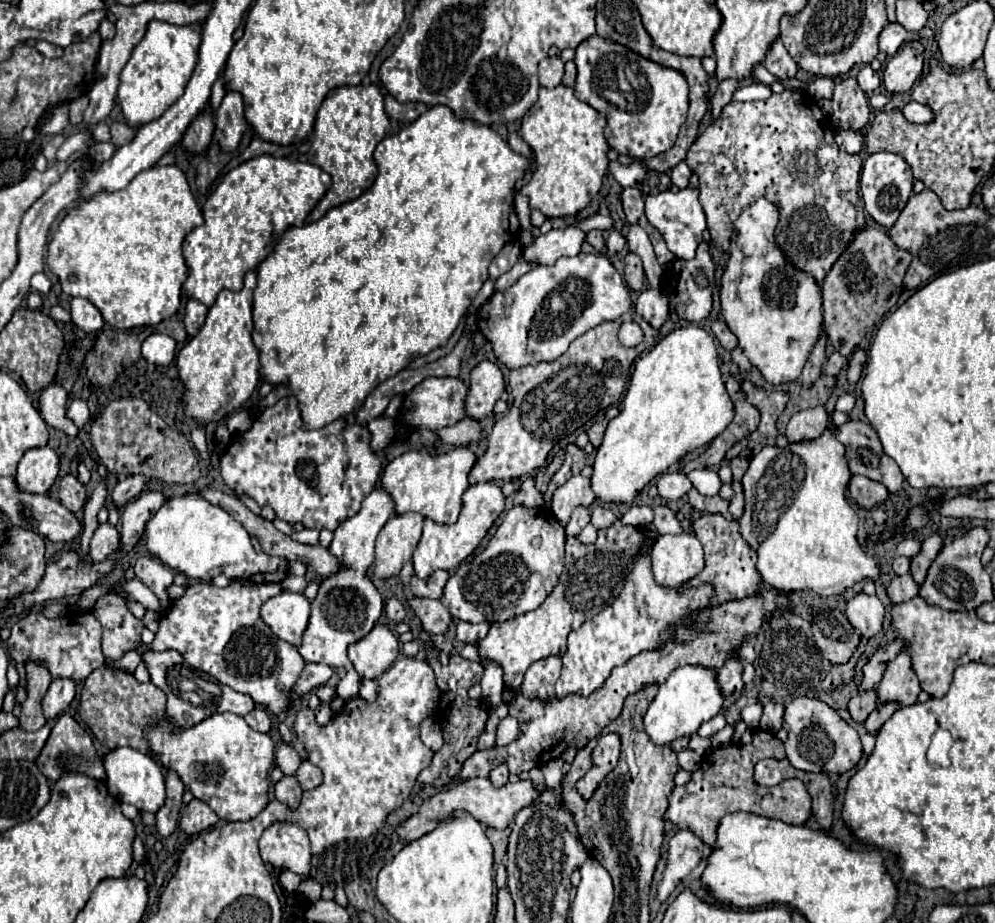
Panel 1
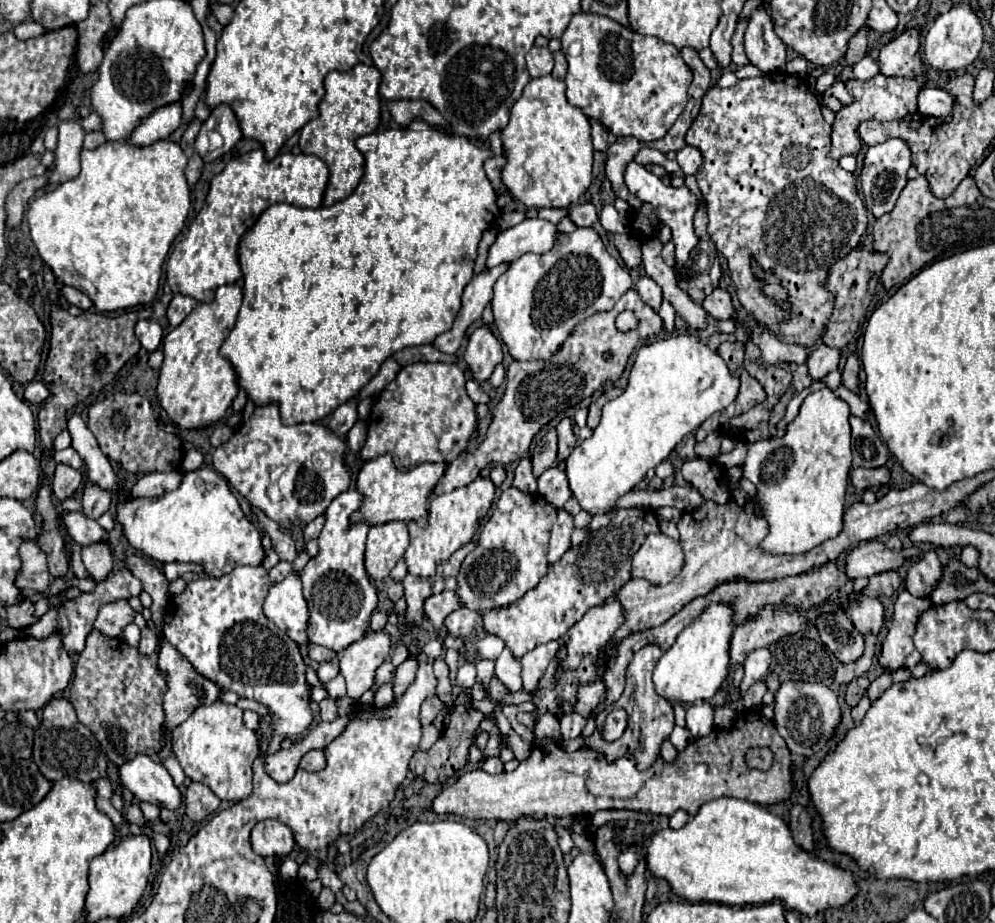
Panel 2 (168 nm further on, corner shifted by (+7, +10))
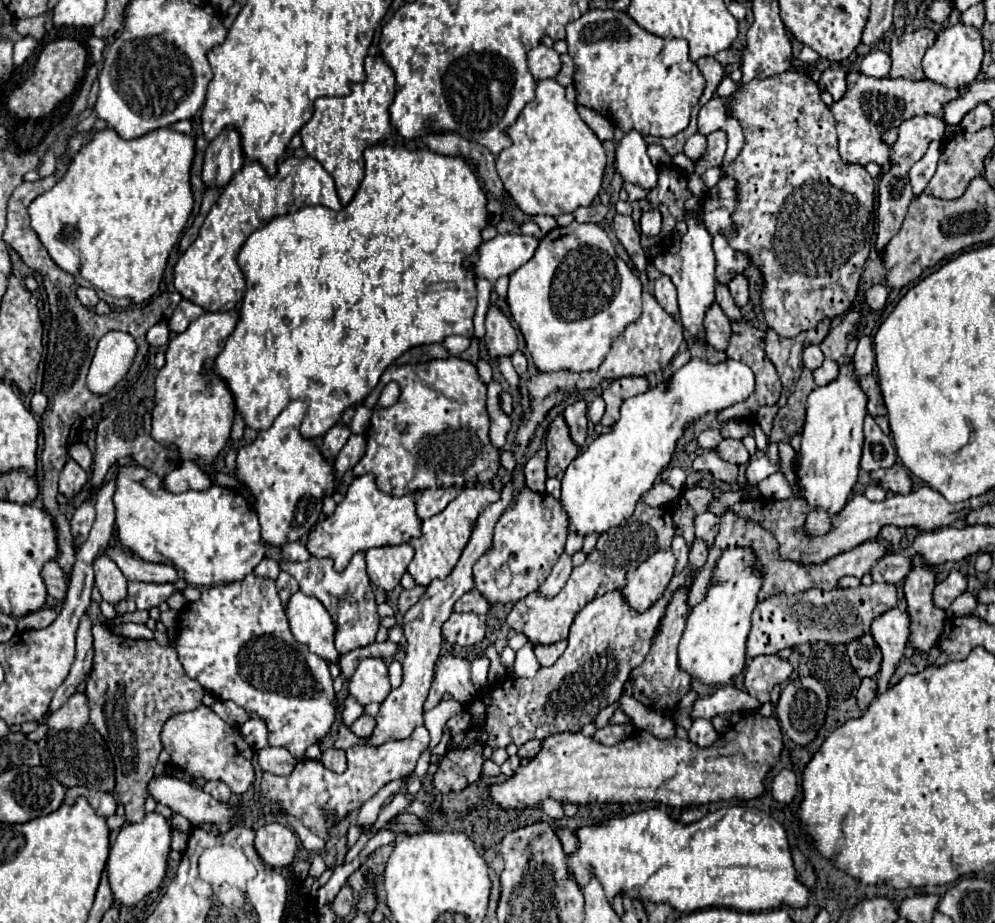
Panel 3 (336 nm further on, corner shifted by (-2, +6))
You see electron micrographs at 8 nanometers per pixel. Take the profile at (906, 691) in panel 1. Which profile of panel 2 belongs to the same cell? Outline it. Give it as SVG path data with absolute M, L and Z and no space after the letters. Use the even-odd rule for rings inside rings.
M907 590L899 592L899 598L895 602L893 622L889 626L889 632L883 640L879 662L881 666L889 670L897 668L915 668L921 662L921 654L913 644L915 624L919 616L931 608L931 600L921 600L911 596Z

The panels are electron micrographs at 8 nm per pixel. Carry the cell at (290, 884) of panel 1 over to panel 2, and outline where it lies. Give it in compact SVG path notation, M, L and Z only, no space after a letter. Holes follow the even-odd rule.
M287 858L283 864L281 864L281 876L285 882L289 880L295 880L297 878L297 870L299 870L299 864L293 860L293 858Z

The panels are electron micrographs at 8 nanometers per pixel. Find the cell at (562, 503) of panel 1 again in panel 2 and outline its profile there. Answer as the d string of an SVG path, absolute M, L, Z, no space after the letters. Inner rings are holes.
M549 468L539 476L539 494L551 502L555 508L563 508L563 504L569 500L571 490L569 482L563 470Z

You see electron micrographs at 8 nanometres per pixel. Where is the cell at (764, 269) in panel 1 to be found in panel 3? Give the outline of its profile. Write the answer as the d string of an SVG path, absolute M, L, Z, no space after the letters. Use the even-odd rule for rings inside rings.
M806 348L804 354L802 354L802 364L808 370L816 370L822 364L822 360L824 360L824 356L822 356L820 348Z

